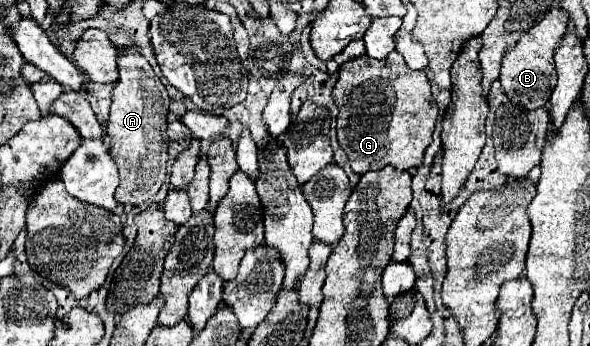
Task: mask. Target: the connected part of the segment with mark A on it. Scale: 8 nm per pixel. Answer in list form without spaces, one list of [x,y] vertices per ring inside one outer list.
[[[137,45],[123,47],[117,53],[119,79],[111,93],[107,135],[111,137],[111,157],[119,169],[119,187],[115,199],[123,205],[143,205],[165,181],[167,173],[167,109],[169,95],[161,79]]]

